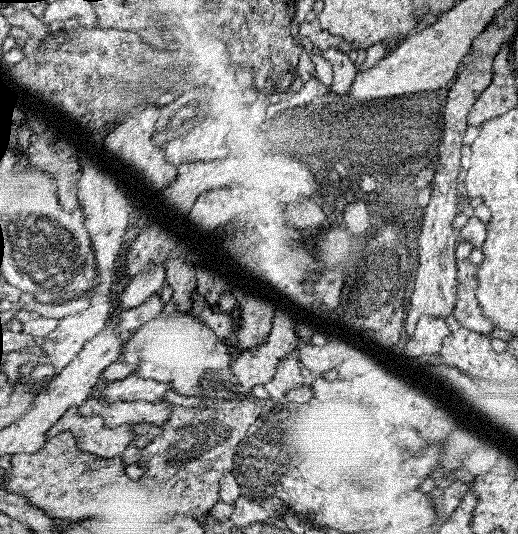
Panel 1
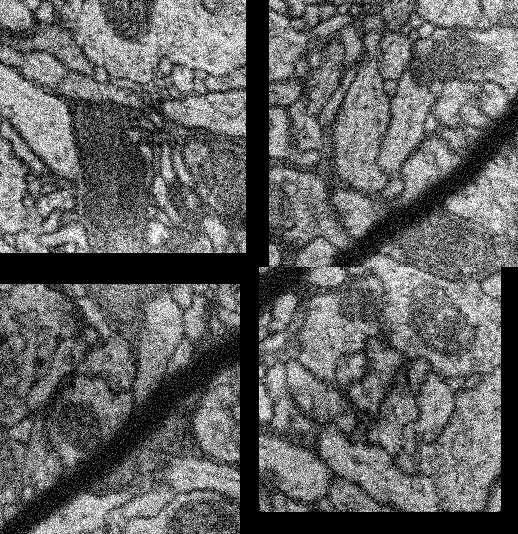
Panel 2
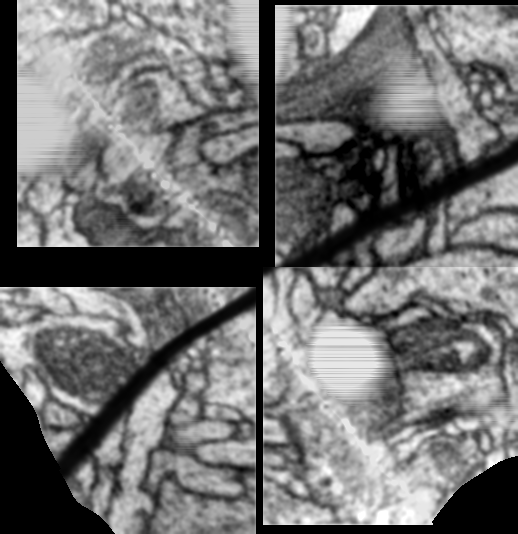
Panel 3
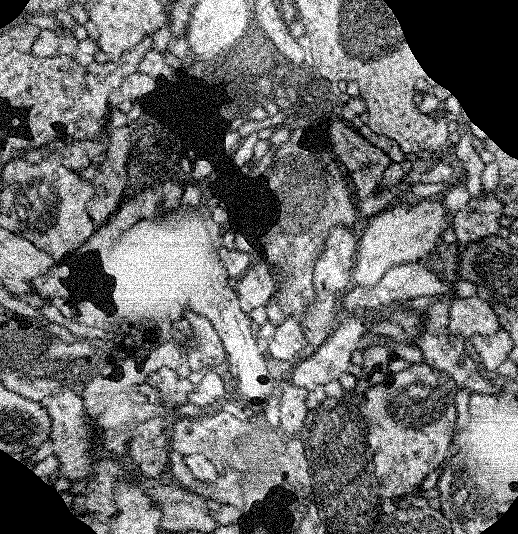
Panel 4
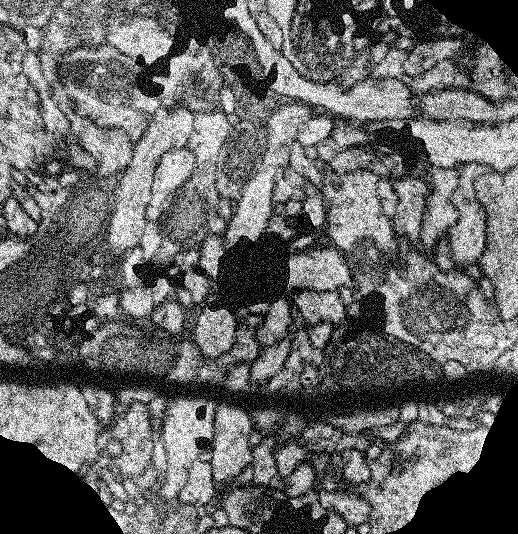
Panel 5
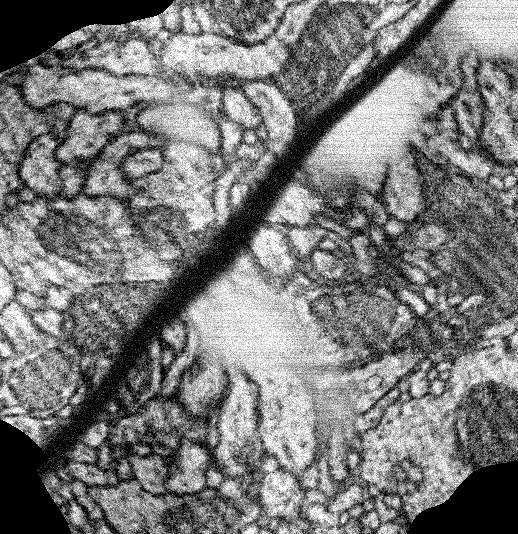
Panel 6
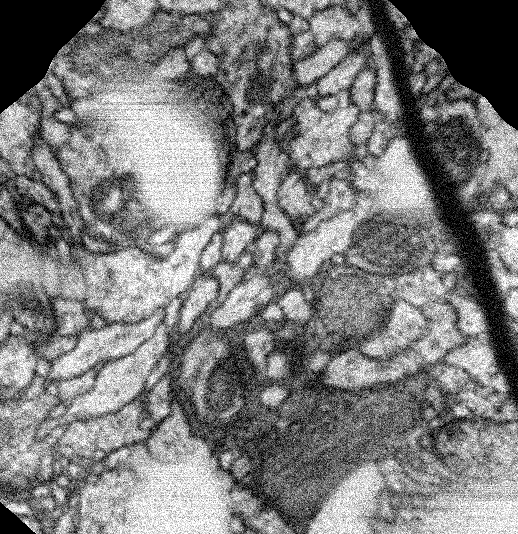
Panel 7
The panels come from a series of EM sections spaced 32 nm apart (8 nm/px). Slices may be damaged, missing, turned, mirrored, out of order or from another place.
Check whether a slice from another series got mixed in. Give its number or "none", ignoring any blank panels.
none

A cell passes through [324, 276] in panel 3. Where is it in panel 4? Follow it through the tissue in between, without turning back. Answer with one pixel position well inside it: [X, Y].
[289, 340]

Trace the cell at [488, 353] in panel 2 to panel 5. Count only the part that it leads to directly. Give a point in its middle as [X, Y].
[441, 320]

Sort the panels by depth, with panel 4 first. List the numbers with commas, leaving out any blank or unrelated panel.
4, 6, 2, 5, 1, 7, 3

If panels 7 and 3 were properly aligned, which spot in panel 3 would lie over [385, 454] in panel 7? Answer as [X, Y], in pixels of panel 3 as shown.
[319, 58]

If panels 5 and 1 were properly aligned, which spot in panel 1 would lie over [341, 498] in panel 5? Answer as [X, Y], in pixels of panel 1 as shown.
[460, 513]

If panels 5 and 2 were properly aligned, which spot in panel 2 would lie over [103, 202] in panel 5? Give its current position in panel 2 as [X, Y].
[130, 316]

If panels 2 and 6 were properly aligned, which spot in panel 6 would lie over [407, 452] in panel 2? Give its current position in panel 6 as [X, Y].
[63, 120]

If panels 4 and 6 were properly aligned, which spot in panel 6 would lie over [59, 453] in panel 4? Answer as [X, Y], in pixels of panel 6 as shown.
[205, 38]

